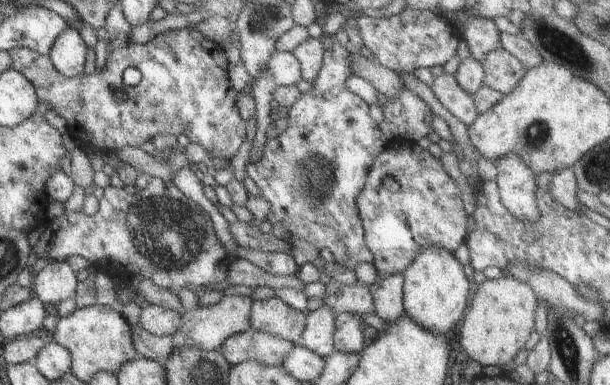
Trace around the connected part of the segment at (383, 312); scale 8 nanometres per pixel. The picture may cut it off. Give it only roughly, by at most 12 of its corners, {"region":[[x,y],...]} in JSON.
{"region":[[402,274],[368,286],[374,312],[392,323],[404,314]]}

